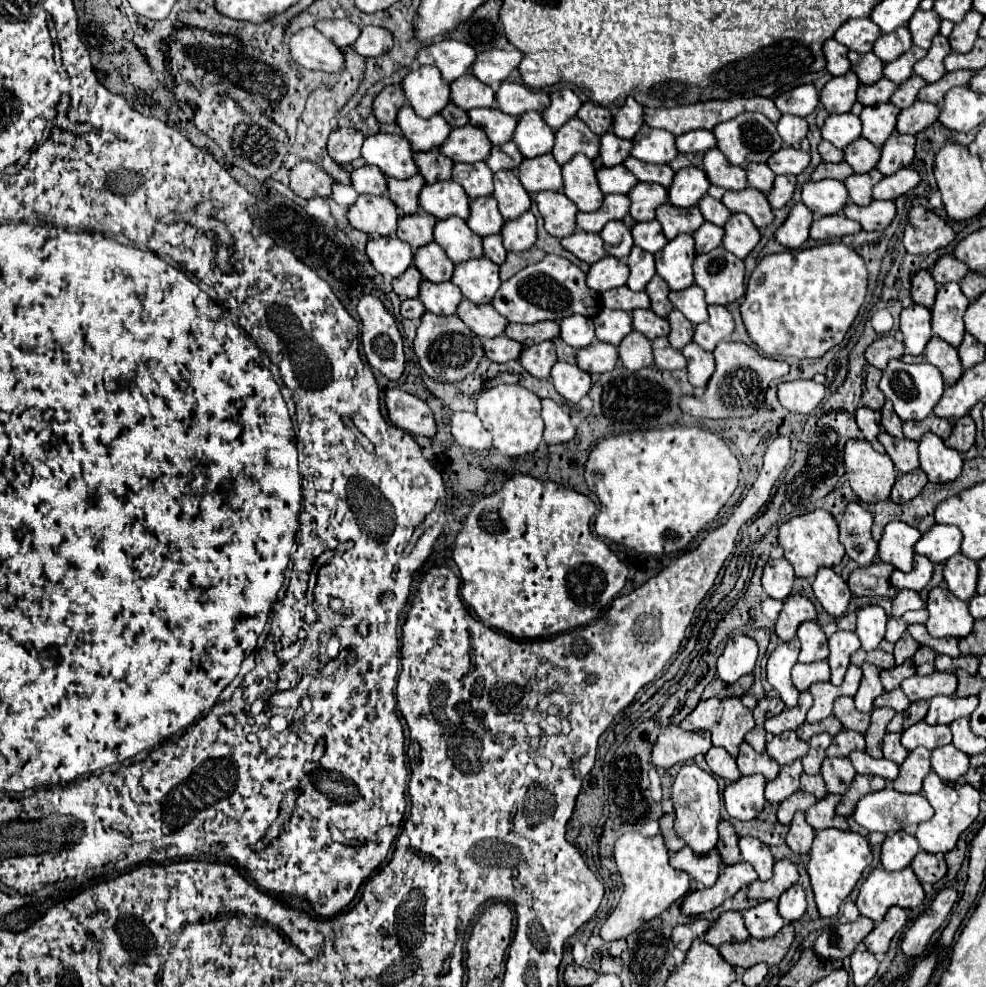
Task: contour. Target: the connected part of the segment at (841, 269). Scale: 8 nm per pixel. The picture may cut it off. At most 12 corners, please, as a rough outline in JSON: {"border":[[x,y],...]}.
{"border":[[846,244],[764,256],[740,304],[770,358],[822,358],[868,292]]}

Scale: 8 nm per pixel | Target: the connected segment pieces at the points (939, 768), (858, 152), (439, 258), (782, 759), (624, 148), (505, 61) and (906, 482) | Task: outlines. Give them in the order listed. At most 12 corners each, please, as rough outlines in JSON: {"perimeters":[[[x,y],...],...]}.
{"perimeters":[[[952,744],[932,752],[932,770],[956,782],[970,758]],[[866,138],[844,150],[844,160],[858,174],[876,168],[880,148]],[[436,242],[416,250],[414,266],[430,282],[452,280],[454,264]],[[796,732],[768,742],[766,752],[780,766],[808,752]],[[614,132],[600,138],[604,166],[616,166],[630,156],[632,140]],[[516,48],[478,54],[472,74],[500,84],[522,62]],[[920,468],[900,474],[890,498],[898,504],[912,500],[926,486]]]}

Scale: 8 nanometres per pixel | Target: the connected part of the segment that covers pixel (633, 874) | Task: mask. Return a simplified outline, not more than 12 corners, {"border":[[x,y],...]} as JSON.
{"border":[[628,832],[614,860],[624,894],[600,928],[636,932],[690,890],[662,836]]}

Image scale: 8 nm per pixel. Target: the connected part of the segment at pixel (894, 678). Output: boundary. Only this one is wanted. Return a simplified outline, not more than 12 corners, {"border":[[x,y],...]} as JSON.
{"border":[[912,660],[882,670],[884,690],[900,688],[902,680],[916,674]]}

